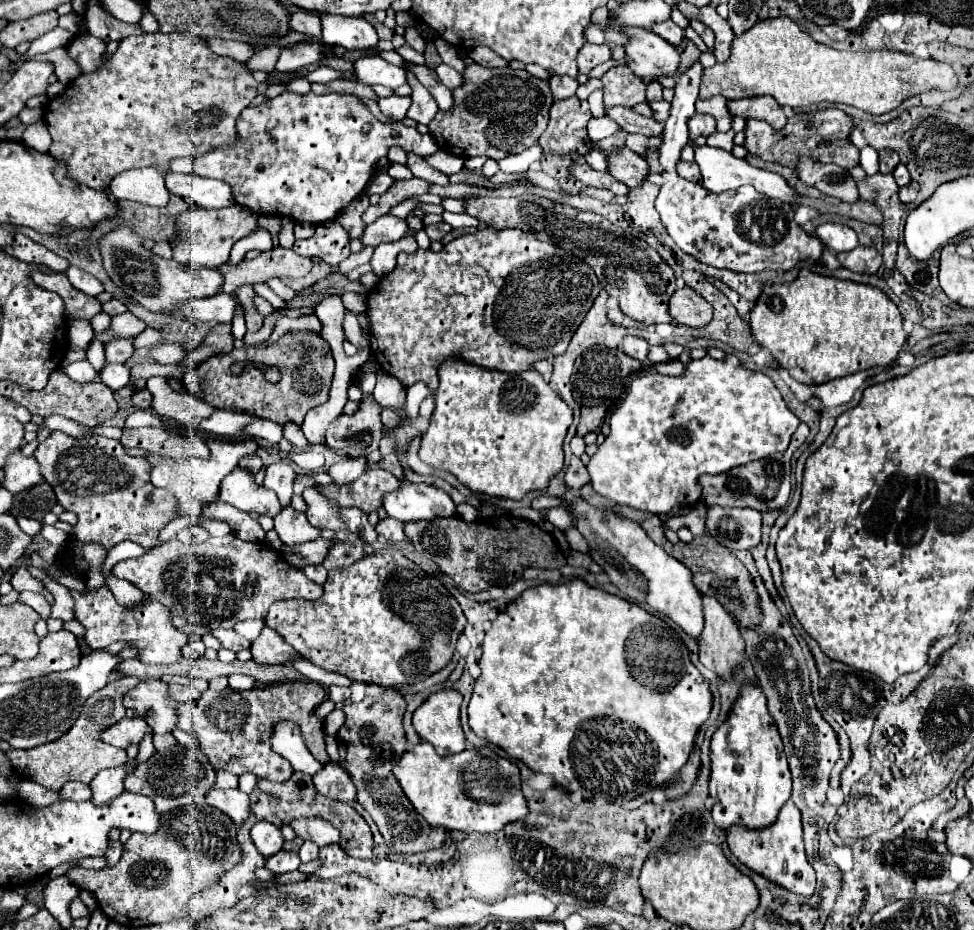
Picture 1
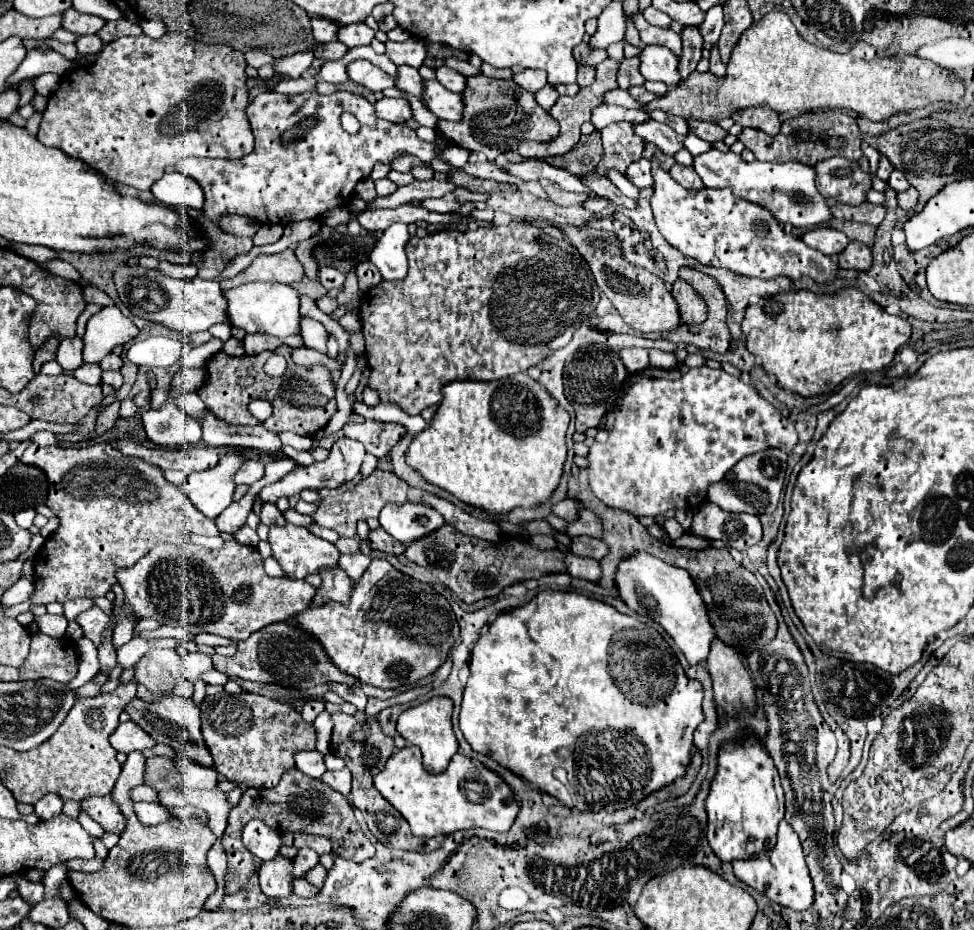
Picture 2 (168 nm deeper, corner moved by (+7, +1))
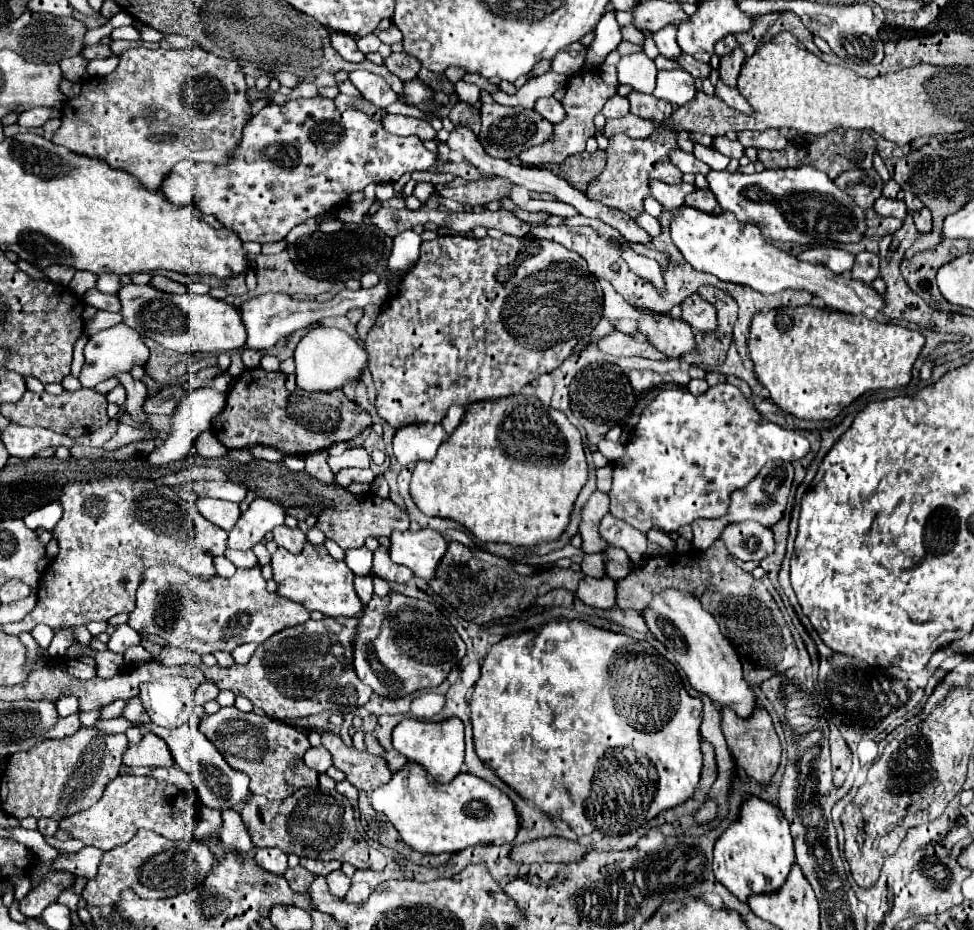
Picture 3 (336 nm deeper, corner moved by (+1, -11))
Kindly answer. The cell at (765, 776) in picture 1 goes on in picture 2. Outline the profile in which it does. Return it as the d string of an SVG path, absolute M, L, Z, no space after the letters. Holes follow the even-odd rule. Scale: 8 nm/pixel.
M737 730L731 740L721 742L717 772L713 776L705 806L709 816L707 840L723 862L749 858L775 844L777 824L785 814L785 794L779 772L773 766L773 758L755 730Z

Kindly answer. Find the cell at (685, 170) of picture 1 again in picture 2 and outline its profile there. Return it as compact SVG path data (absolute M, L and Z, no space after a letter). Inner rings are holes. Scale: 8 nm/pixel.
M673 164L669 174L685 188L695 188L695 190L701 190L703 188L703 182L701 178L697 176L697 172L693 170L693 166L681 166L681 164Z

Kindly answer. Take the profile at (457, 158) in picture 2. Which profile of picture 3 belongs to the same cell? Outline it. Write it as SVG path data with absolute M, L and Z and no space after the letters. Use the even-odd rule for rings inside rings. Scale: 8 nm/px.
M315 96L289 100L281 106L267 104L243 128L241 142L235 156L231 156L229 166L213 162L185 162L183 168L187 168L187 174L195 178L201 212L213 214L225 228L237 232L243 242L253 240L265 244L283 240L291 228L311 216L327 214L343 206L351 192L363 190L371 182L395 182L405 172L427 170L433 164L439 166L441 162L417 136L393 136L383 130L381 122L367 118L367 114L353 108L339 114L333 100Z

